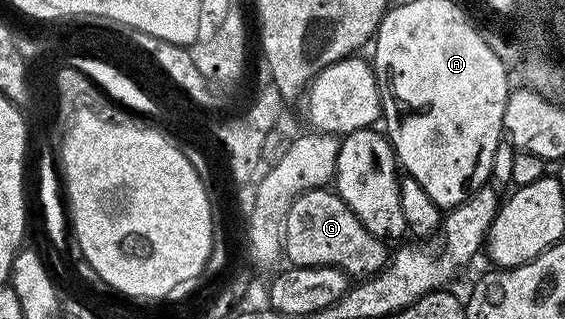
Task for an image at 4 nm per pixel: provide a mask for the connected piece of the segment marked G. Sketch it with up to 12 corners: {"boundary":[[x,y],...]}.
{"boundary":[[331,188],[308,189],[282,234],[287,264],[373,277],[390,249]]}

